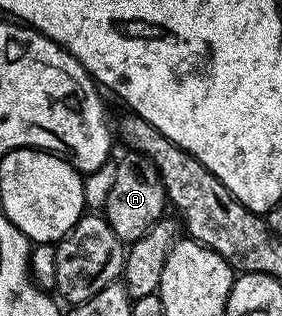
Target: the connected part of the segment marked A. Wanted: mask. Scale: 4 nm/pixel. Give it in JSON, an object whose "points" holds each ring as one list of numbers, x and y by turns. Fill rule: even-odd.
{"points":[[126,151,122,158,117,158,116,175,108,190,104,216,108,227,116,231,118,238,124,243,140,239,153,225,163,220,165,209,168,209,168,202,157,167,143,153]]}

